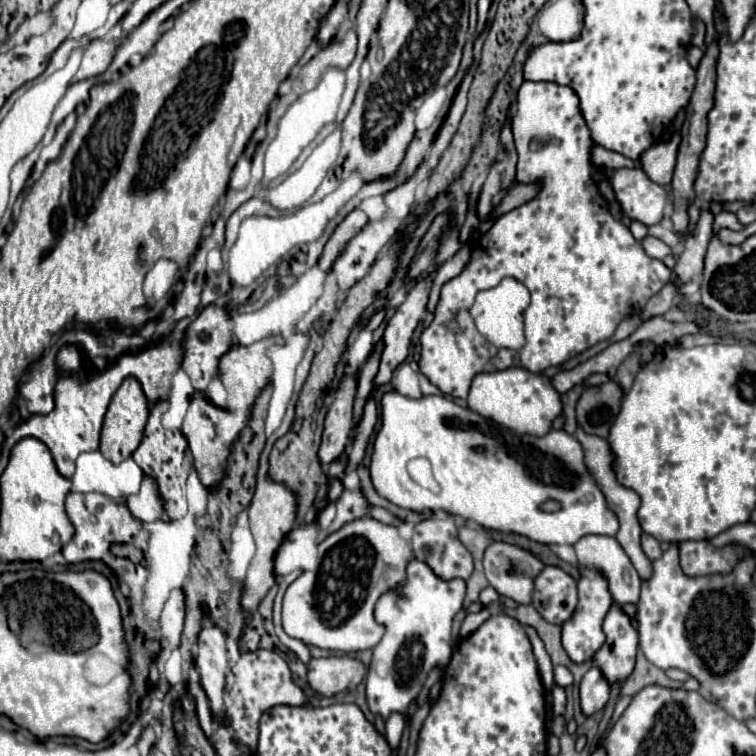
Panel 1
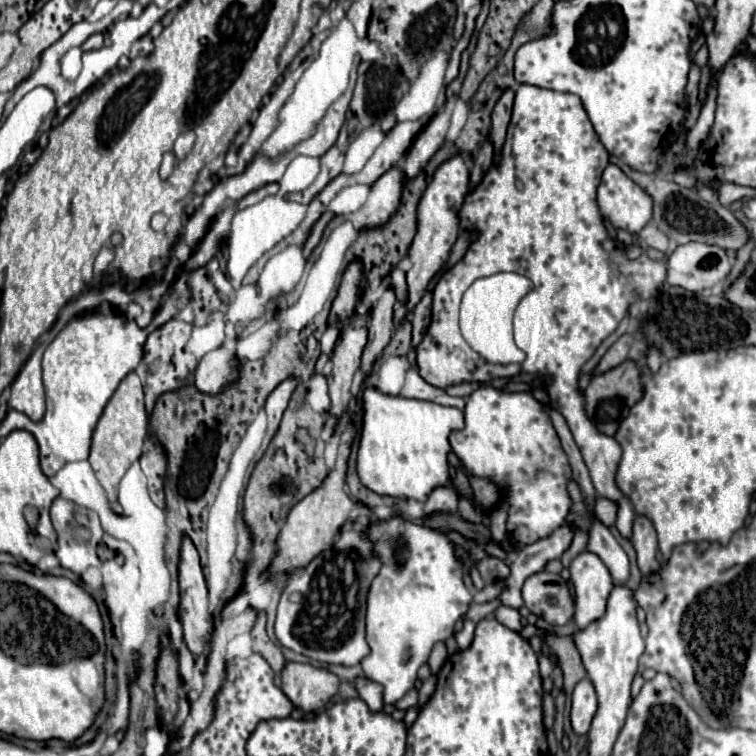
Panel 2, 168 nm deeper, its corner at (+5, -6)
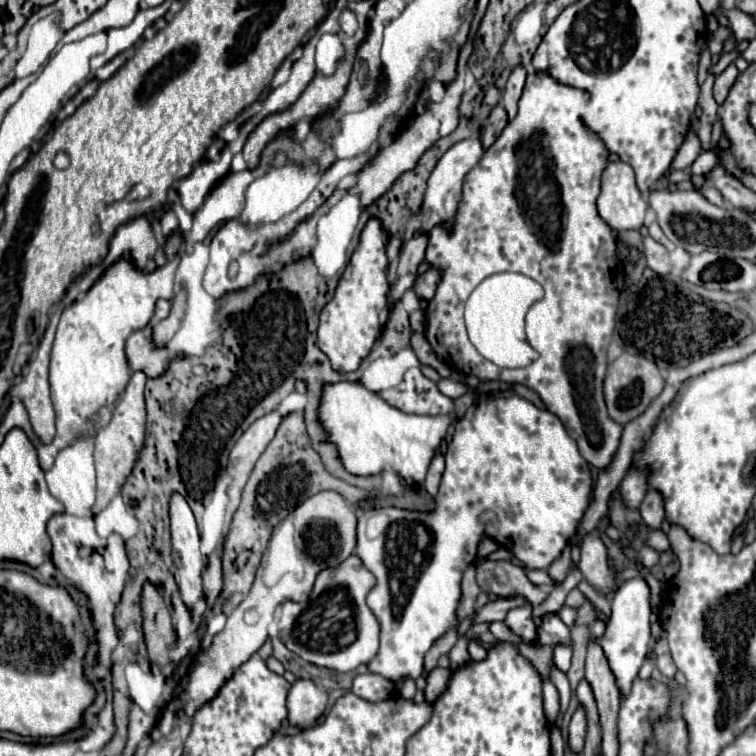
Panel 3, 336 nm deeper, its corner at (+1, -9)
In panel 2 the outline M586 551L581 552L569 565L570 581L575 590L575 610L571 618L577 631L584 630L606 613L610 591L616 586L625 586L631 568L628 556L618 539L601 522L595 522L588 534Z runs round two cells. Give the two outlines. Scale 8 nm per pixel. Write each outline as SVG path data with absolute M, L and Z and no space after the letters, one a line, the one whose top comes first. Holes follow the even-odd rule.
M595 522L588 534L586 551L596 554L612 576L614 587L625 586L630 578L631 568L628 556L618 539L601 522Z
M592 552L579 553L569 565L569 572L576 594L571 621L580 631L606 613L607 600L614 584L604 562Z

